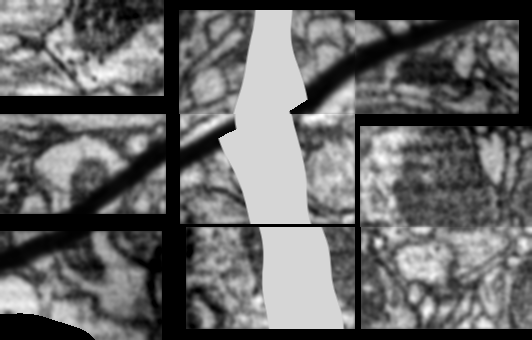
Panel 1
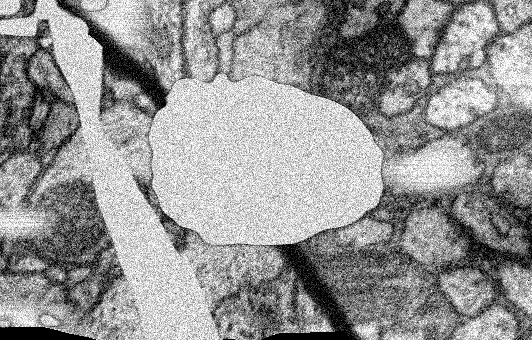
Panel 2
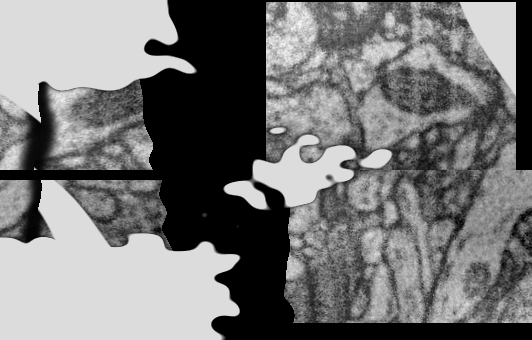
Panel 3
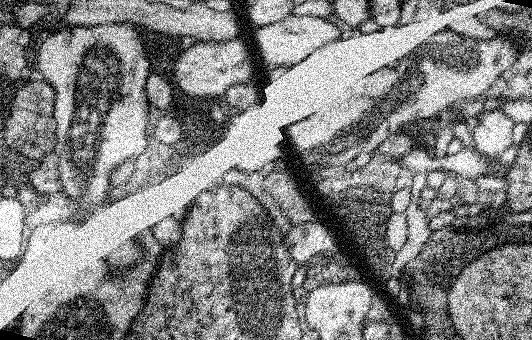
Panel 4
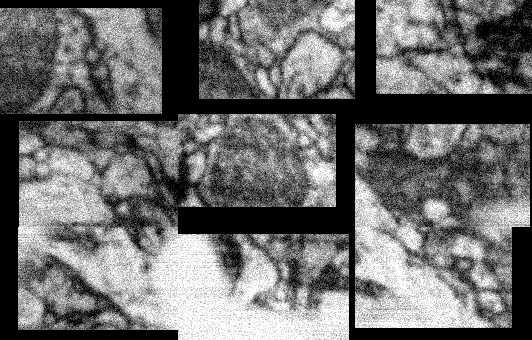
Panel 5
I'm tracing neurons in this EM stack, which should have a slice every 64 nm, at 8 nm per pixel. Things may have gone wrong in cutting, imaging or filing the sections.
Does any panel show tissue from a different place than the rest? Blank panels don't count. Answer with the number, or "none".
2

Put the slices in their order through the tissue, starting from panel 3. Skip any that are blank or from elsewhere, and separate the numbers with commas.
3, 5, 4, 1

